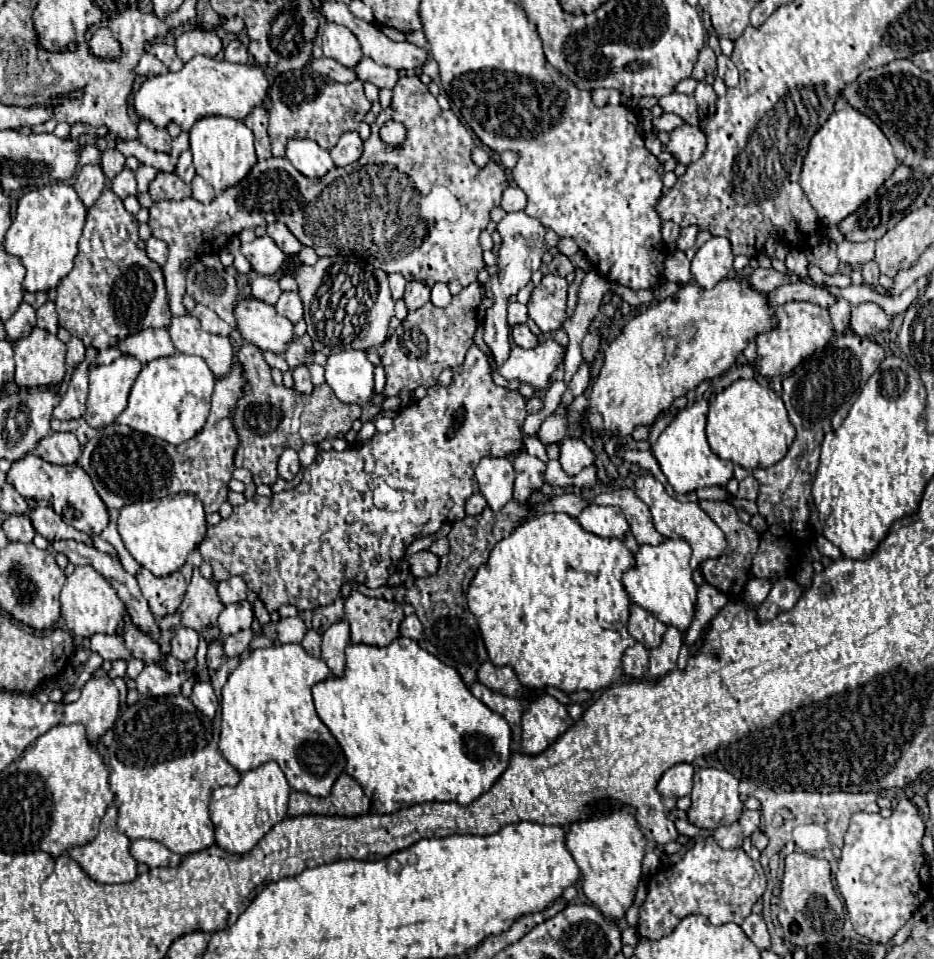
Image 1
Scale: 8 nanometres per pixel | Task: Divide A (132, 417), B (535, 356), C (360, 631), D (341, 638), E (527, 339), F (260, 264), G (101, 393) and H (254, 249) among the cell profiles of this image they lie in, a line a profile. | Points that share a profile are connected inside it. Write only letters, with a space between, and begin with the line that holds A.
A
B
C
D
E
F H
G

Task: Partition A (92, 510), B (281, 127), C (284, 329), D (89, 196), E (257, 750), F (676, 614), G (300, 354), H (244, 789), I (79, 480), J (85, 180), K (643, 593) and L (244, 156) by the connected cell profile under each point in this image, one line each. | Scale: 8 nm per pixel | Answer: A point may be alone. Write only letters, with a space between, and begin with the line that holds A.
A I
B
C
D J
E
F K
G
H
L

